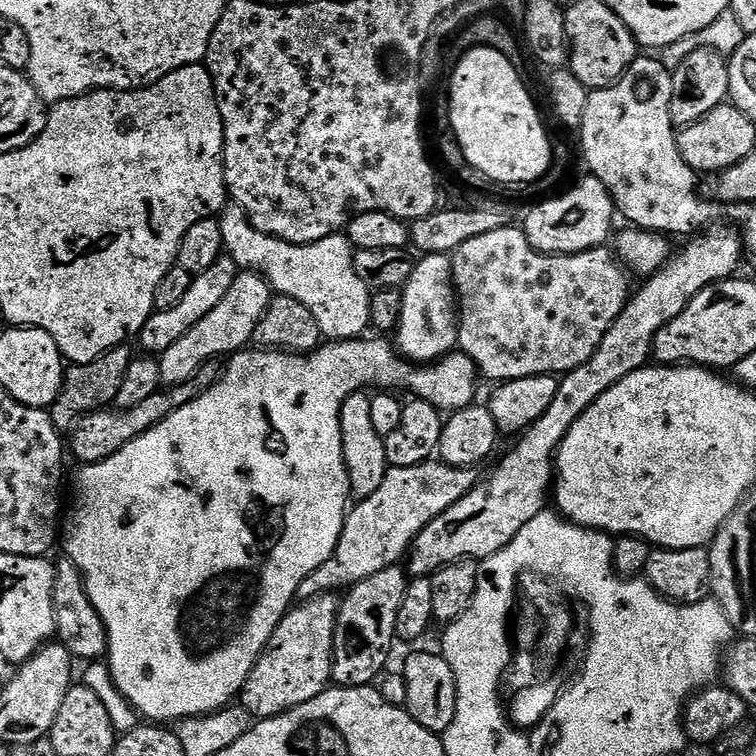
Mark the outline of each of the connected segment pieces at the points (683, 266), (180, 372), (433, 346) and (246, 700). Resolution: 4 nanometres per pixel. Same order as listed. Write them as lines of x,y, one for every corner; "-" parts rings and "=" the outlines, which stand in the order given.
705,231
703,234
689,239
685,243
689,244
681,252
679,249
663,268
641,283
644,285
637,292
635,289
629,295
628,305
622,310
622,314
618,314
614,326
610,326
610,330
606,330
598,350
594,350
594,354
582,366
578,366
572,372
563,373
558,386
558,394
554,394
554,402
550,406
550,410
546,410
546,414
542,414
542,418
538,418
538,422
534,422
534,426
519,437
516,442
518,444
497,462
496,469
485,480
483,477
477,483
476,488
470,490
470,494
466,494
466,498
462,498
454,506
450,506
450,510
446,510
446,514
438,514
438,518
434,518
434,522
430,522
430,526
426,526
426,530
422,530
422,534
418,534
418,538
412,543
406,557
407,571
413,577
427,576
430,578
440,568
445,568
447,564
453,564
459,560
475,560
477,562
484,560
490,554
502,550
502,546
509,544
514,538
514,534
518,534
518,530
522,530
522,526
526,526
526,522
530,522
530,518
545,511
547,504
544,503
547,500
549,503
550,493
554,488
556,452
560,449
560,443
566,438
570,426
574,426
574,422
578,422
578,418
582,418
582,414
586,414
586,410
590,410
590,406
594,406
594,402
598,402
598,398
602,398
602,394
606,394
606,390
610,390
610,386
622,382
622,378
634,374
649,363
652,356
652,343
658,330
662,330
662,326
674,322
674,318
678,318
678,314
682,314
682,310
686,310
689,302
703,288
717,284
719,280
733,279
739,273
736,271
740,268
740,260
742,264
746,256
743,239
735,231
732,231
733,233
712,231
=
241,271
234,286
230,286
230,294
222,298
222,303
215,310
210,310
210,314
206,314
206,318
202,318
202,322
190,330
190,334
178,338
170,350
159,353
162,385
185,384
196,377
196,372
207,360
224,358
241,351
247,345
244,343
252,340
254,330
262,314
266,314
273,295
273,288
263,276
253,271
=
442,254
421,255
415,261
412,277
402,289
404,301
400,315
400,327
394,333
395,343
401,356
413,362
435,362
448,355
458,344
458,301
456,287
452,285
452,257
=
329,594
297,603
281,618
238,697
253,718
268,720
294,706
302,706
302,702
318,698
332,684
334,626
339,610
340,600

